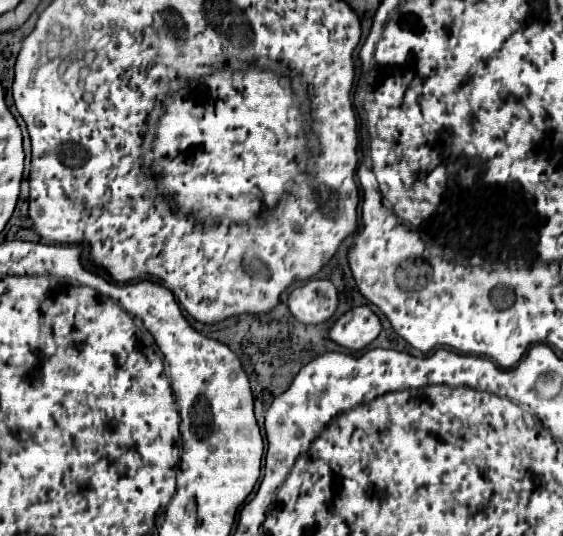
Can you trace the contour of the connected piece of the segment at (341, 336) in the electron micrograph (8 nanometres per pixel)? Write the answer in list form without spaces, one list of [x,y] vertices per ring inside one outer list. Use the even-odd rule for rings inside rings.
[[[359,306],[339,316],[329,328],[327,338],[351,352],[359,352],[365,346],[369,346],[379,336],[379,332],[379,318],[367,306]]]

